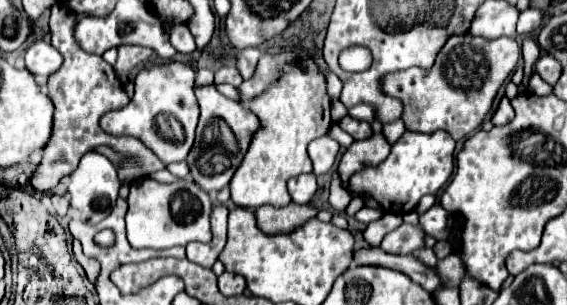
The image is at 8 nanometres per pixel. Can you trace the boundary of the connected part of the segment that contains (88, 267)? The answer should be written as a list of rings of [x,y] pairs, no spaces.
[[[74,241],[74,257],[76,257],[76,261],[80,263],[80,267],[86,271],[90,283],[96,283],[96,279],[98,279],[98,275],[100,275],[100,263],[94,261],[94,259],[88,259],[88,257],[82,253],[78,241]]]

